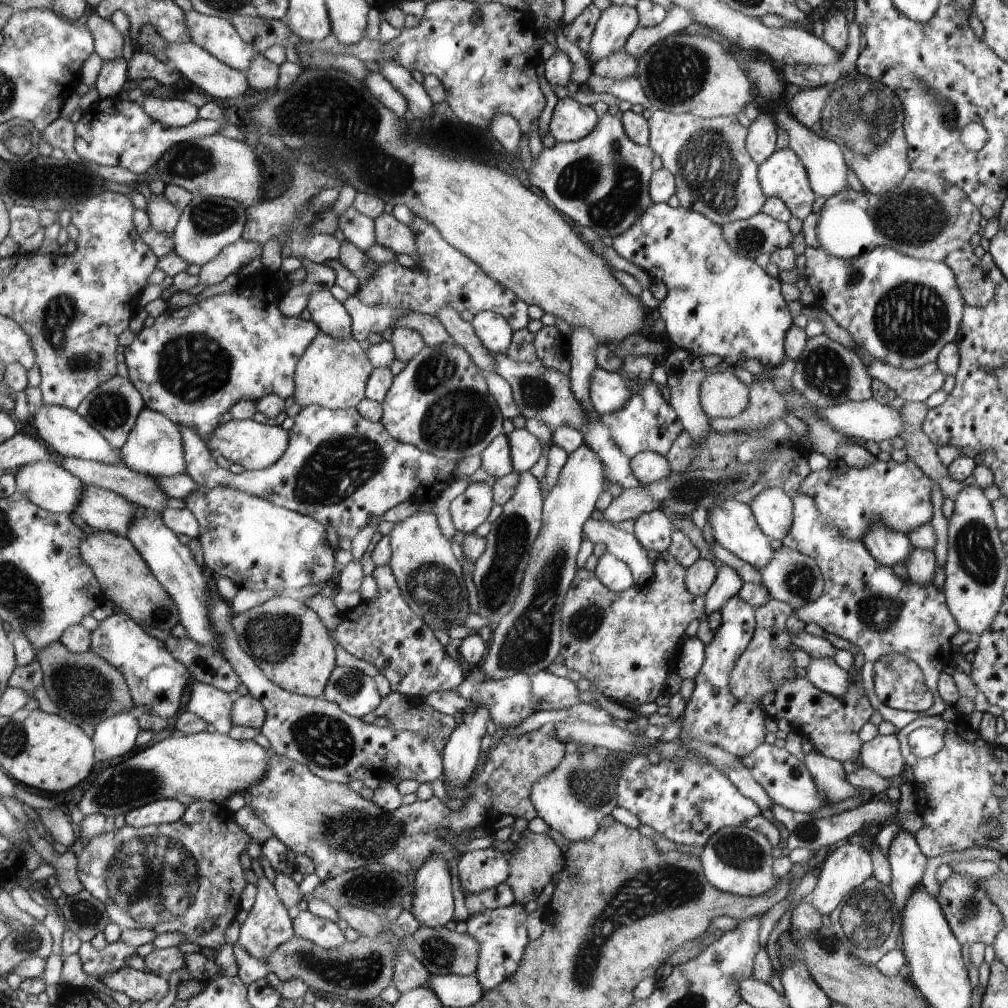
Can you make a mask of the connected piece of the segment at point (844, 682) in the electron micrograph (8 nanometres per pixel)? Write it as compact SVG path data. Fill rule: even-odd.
M832 657L815 658L806 669L807 679L822 692L842 696L852 683L848 672L842 669Z

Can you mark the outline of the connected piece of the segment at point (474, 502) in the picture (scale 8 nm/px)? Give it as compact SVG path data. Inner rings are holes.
M486 482L470 483L450 504L451 519L458 532L474 533L495 504L493 490Z

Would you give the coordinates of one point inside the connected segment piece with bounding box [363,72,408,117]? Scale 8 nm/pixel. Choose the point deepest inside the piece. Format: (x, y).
(380, 87)

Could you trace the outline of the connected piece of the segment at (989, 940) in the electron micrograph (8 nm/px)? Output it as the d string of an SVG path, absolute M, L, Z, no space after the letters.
M970 868L956 869L947 880L940 883L940 891L936 900L940 904L949 927L958 939L964 944L984 943L985 946L993 944L995 936L1005 927L1004 918L999 908L992 902L986 889L977 883L975 872Z

